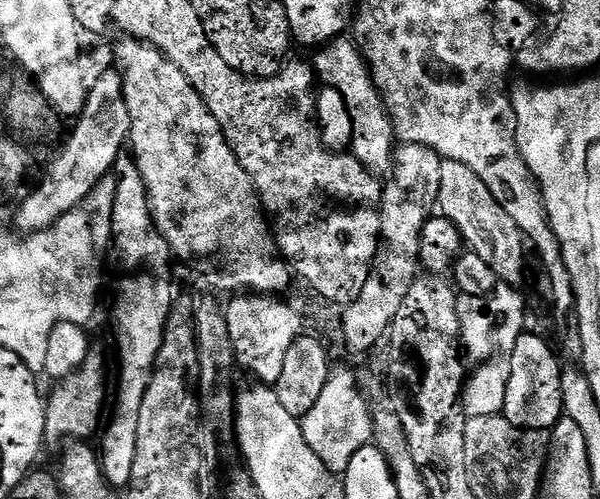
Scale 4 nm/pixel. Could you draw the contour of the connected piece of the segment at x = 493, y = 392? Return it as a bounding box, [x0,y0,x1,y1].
[458,285,525,417]

